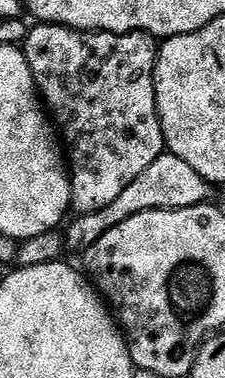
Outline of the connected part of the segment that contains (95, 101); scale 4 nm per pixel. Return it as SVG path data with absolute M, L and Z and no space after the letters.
M40 23L29 30L28 38L22 44L22 50L32 70L32 76L36 79L39 94L42 96L58 131L58 126L60 126L60 131L64 134L64 143L68 146L69 156L67 155L67 158L70 160L70 178L76 186L72 193L72 207L82 215L89 215L98 209L106 209L106 205L110 205L110 201L118 201L121 187L132 186L134 177L142 177L142 173L146 173L146 169L150 169L150 165L154 165L154 161L158 161L158 157L165 154L166 151L164 130L156 108L157 36L150 35L147 31L130 31L127 35L117 35L115 31L74 31L70 27Z

